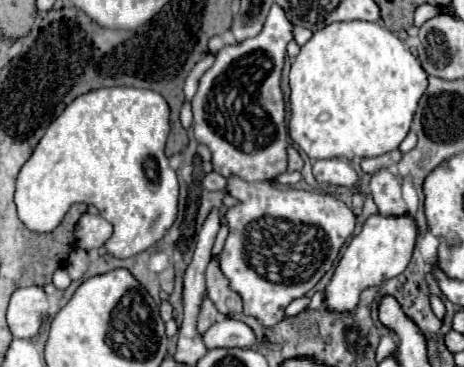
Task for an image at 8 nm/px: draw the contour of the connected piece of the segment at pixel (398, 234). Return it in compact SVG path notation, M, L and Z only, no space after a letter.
M370 215L362 231L350 241L346 253L342 255L332 281L326 287L326 305L334 311L350 311L358 303L360 291L372 285L380 285L386 279L398 277L410 263L414 243L418 237L416 221L404 215Z

